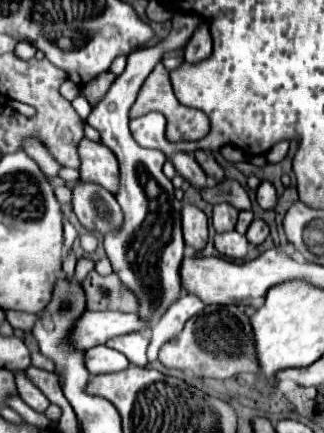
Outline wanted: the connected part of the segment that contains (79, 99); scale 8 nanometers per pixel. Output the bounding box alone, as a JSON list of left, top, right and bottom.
[72,90,90,120]

